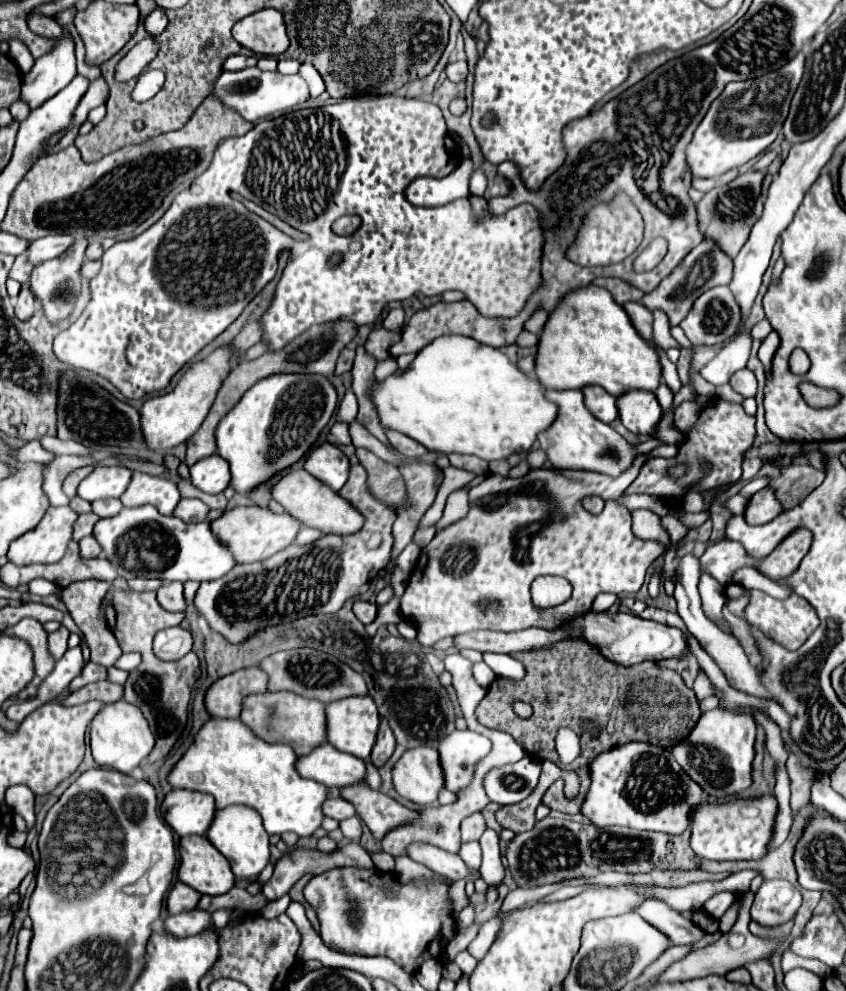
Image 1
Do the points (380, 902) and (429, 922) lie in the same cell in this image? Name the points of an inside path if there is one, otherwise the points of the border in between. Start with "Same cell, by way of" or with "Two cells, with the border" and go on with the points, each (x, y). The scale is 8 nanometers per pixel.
Same cell, by way of (405, 909)

